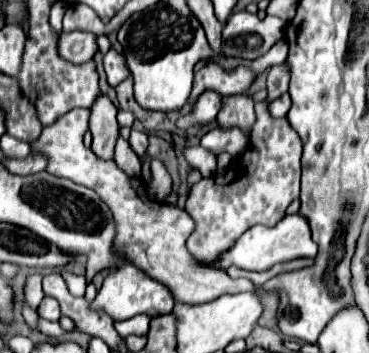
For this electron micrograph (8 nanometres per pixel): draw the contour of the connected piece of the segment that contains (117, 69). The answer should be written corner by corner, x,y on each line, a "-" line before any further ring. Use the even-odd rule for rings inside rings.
113,48
103,56
103,68
107,74
109,86
117,86
119,82
123,82
129,76
129,72
125,68
125,58
119,52
115,52

